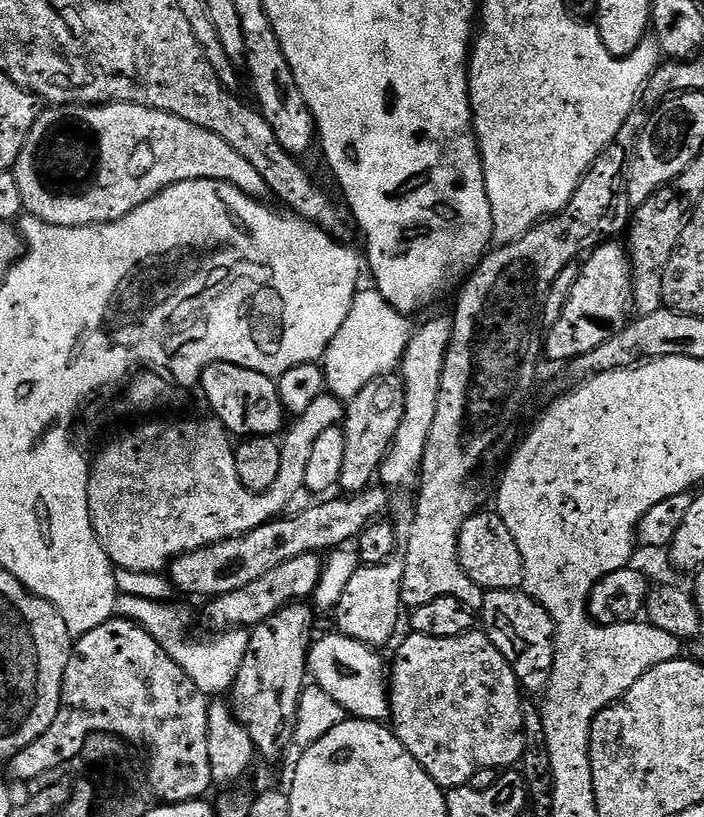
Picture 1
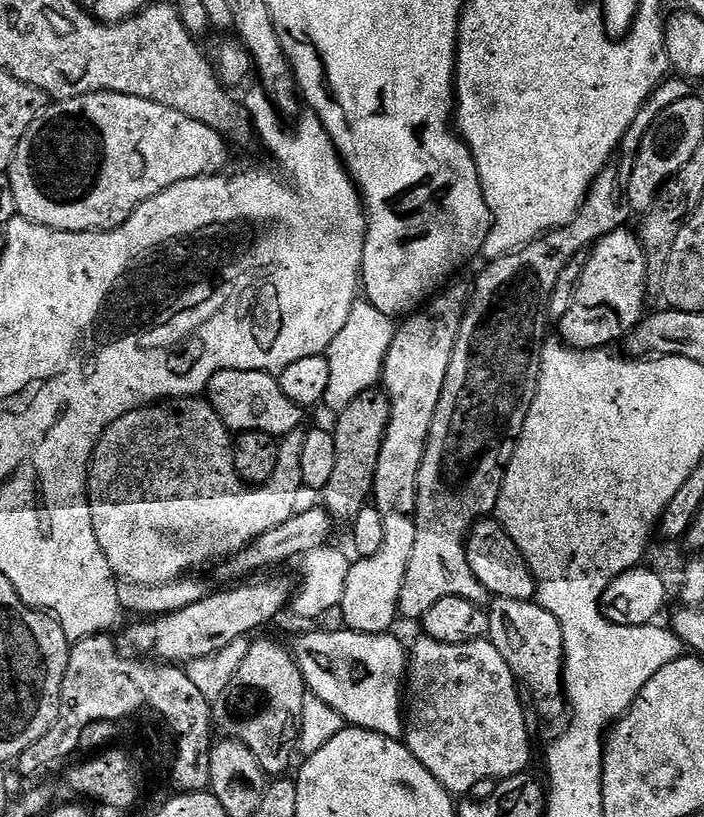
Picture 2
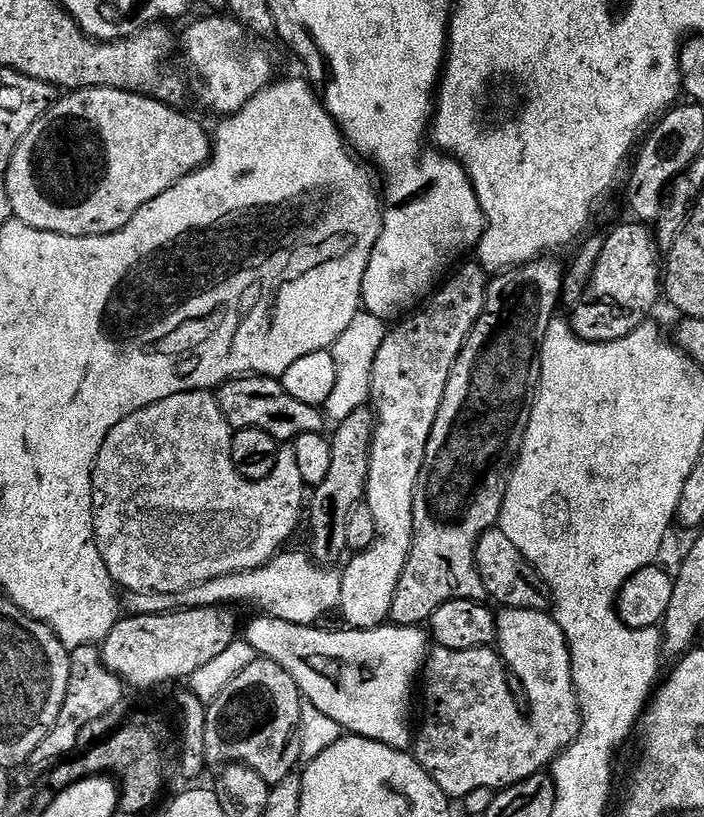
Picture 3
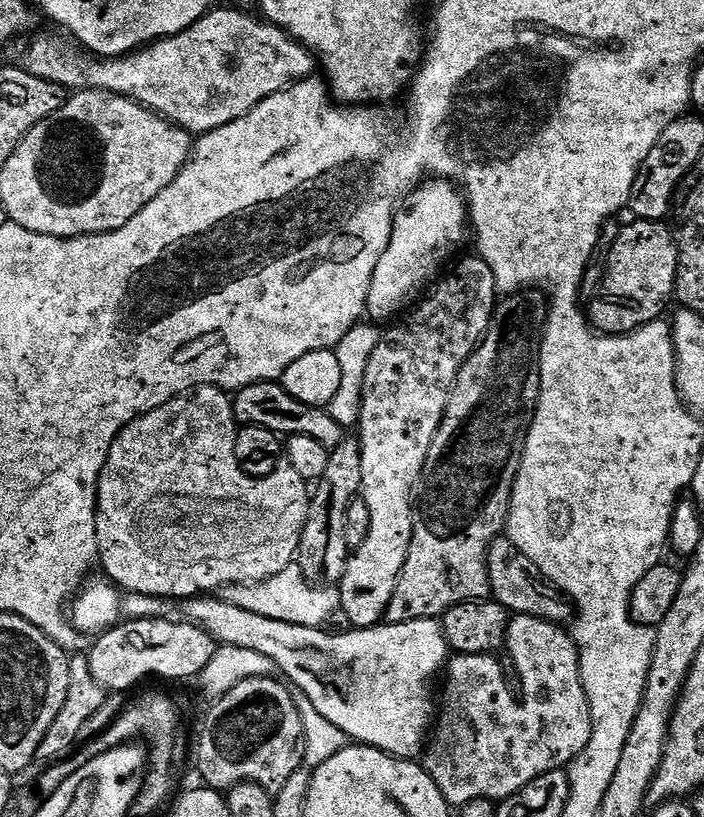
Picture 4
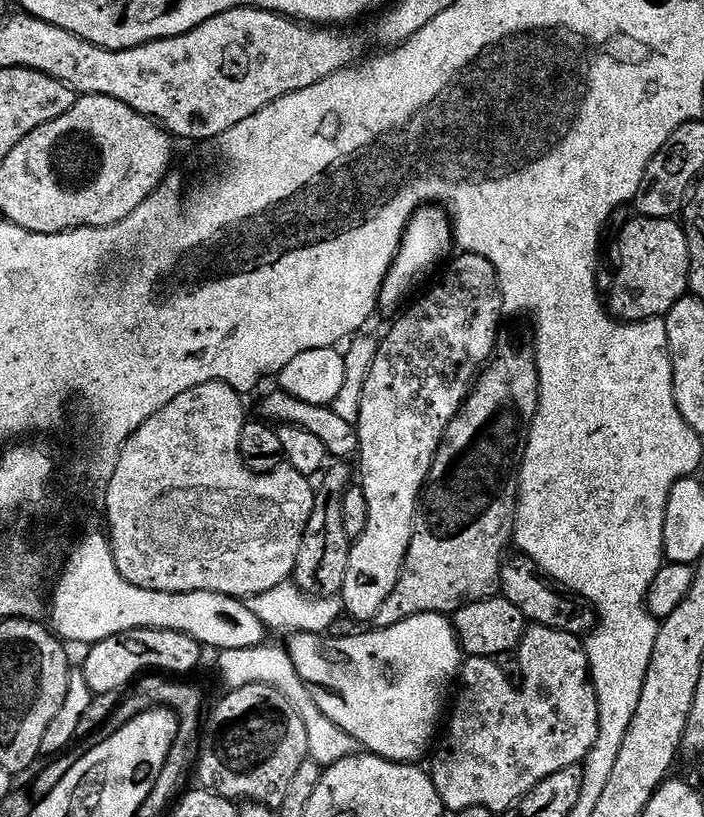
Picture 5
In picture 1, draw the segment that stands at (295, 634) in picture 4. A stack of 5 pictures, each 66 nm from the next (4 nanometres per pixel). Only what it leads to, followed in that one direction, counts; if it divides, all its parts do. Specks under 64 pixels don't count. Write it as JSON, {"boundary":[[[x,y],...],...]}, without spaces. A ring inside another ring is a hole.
{"boundary":[[[324,634],[308,649],[308,671],[315,684],[326,690],[326,694],[330,694],[349,717],[384,722],[390,716],[390,680],[386,675],[386,660],[380,655],[377,649],[348,636]]]}

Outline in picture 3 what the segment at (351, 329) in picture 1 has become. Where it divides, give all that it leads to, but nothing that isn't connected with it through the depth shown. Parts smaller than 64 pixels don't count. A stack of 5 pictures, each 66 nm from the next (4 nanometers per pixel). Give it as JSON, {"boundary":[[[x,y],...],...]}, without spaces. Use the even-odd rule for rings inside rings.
{"boundary":[[[361,310],[332,346],[330,351],[335,360],[337,381],[334,382],[333,393],[322,406],[329,421],[340,423],[371,401],[374,358],[377,357],[387,333],[385,321]]]}

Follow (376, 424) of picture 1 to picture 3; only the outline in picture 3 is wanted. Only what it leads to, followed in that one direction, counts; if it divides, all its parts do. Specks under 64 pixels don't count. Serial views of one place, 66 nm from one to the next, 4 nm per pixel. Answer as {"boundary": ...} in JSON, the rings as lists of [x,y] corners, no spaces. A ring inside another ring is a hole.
{"boundary":[[[362,407],[355,410],[354,414],[350,414],[344,421],[337,423],[334,429],[336,433],[331,433],[330,436],[332,442],[330,471],[310,496],[310,516],[312,512],[310,555],[320,566],[336,566],[336,563],[339,565],[348,552],[346,525],[350,523],[350,514],[365,499],[368,491],[376,413],[371,407]]]}

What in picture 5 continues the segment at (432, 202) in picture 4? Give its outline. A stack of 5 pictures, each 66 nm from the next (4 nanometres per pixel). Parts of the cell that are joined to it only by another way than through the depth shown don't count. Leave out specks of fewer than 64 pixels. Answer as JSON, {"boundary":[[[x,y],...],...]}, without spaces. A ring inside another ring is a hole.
{"boundary":[[[425,206],[419,212],[412,215],[412,221],[408,223],[408,229],[404,232],[404,240],[400,244],[398,254],[394,258],[394,262],[390,266],[390,270],[384,279],[384,285],[380,291],[379,307],[396,308],[432,271],[436,268],[436,263],[447,254],[448,251],[453,251],[454,248],[454,233],[452,230],[452,222],[448,219],[447,212],[439,206]]]}

